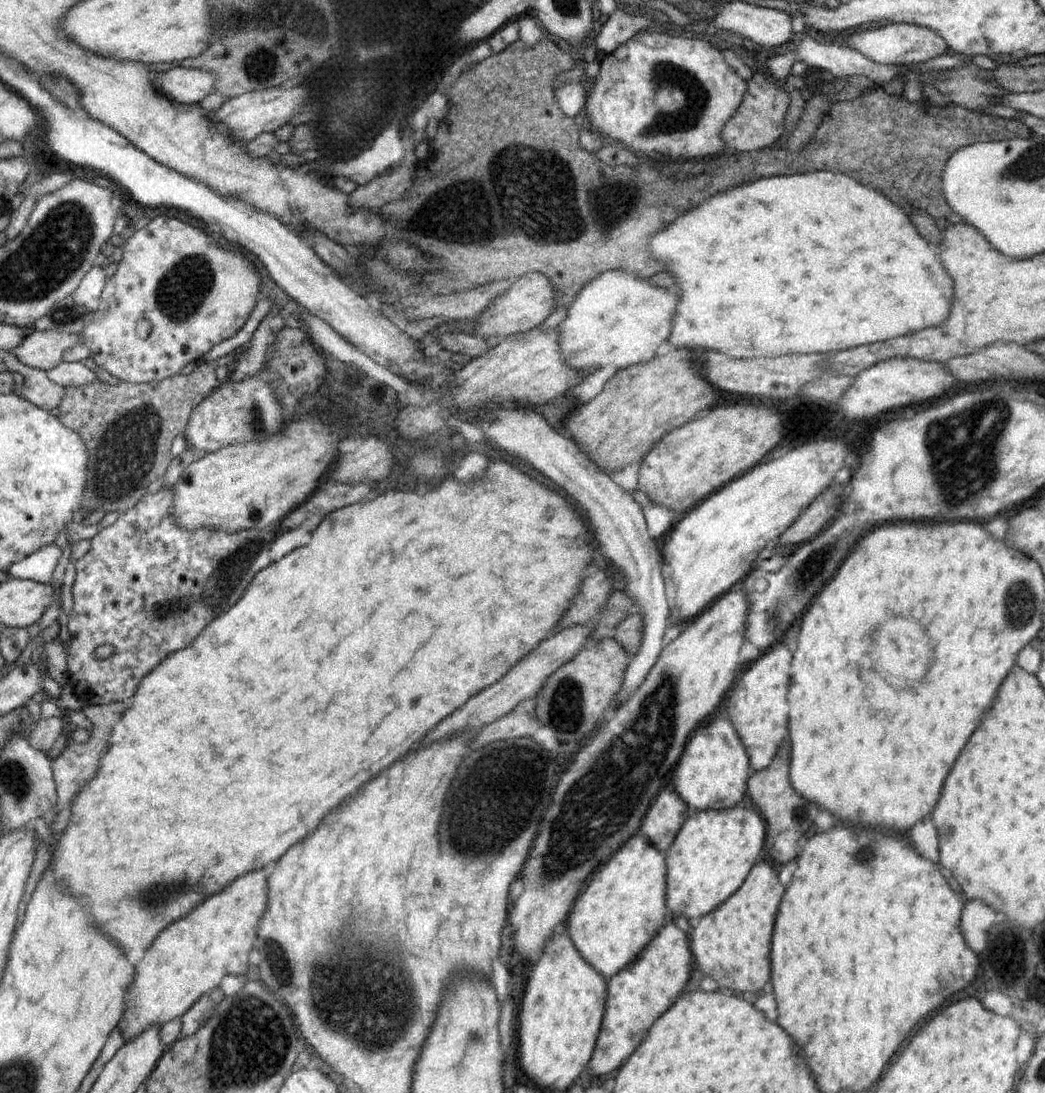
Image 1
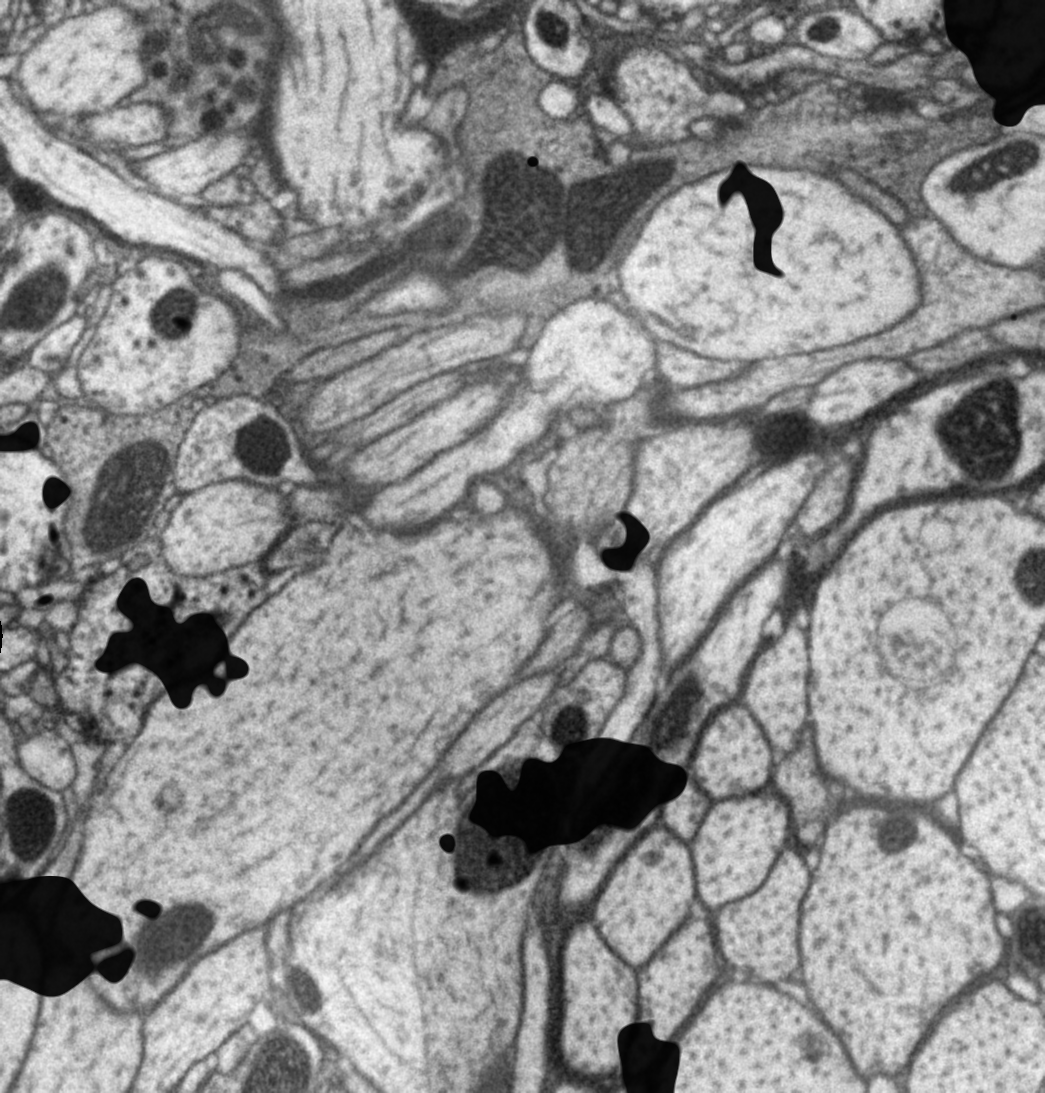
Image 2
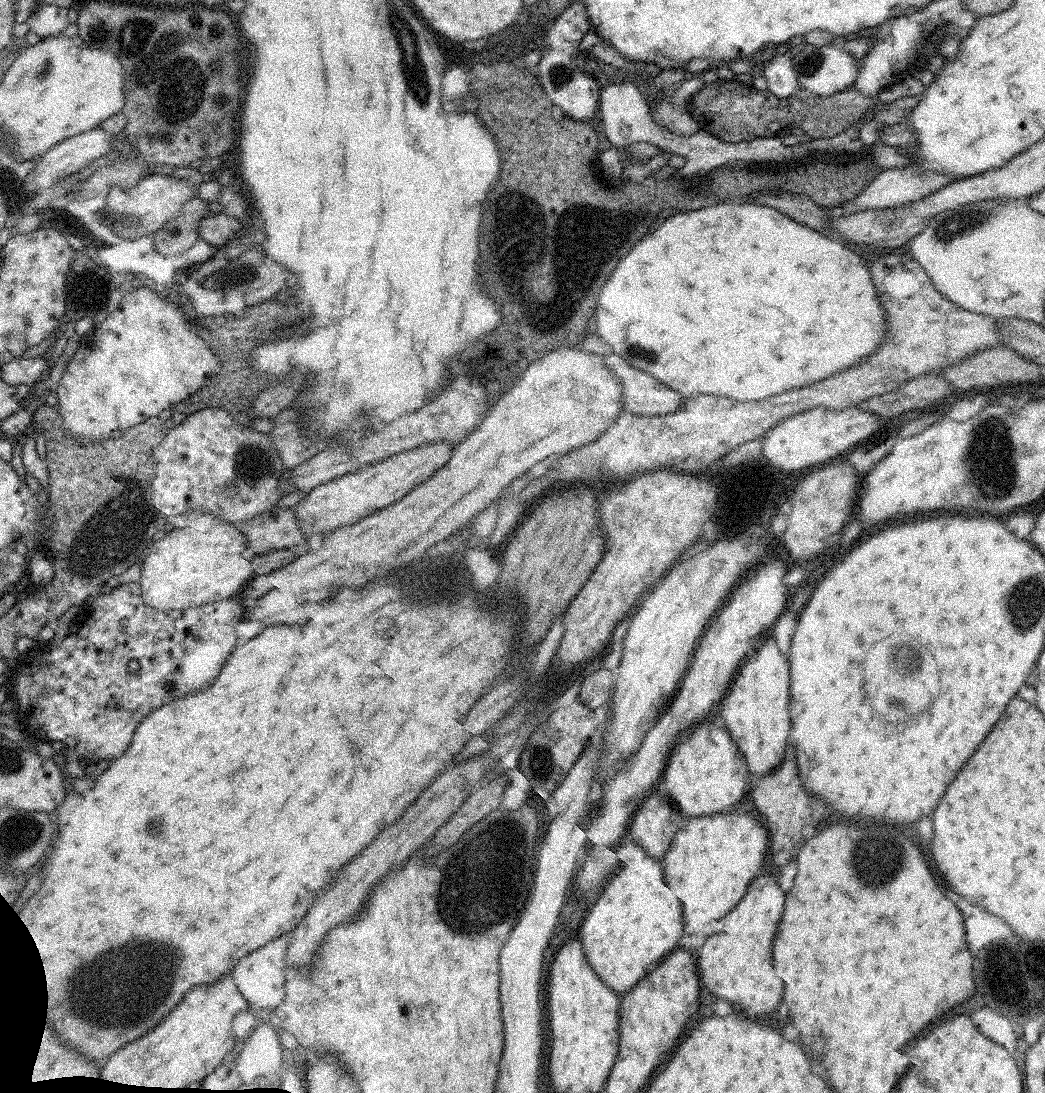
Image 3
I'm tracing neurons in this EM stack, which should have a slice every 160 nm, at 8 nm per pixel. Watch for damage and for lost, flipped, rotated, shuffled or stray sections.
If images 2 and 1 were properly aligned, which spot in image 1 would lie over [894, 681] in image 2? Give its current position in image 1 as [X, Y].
[884, 685]

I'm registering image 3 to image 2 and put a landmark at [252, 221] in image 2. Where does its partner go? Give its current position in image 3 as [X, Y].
[243, 241]

